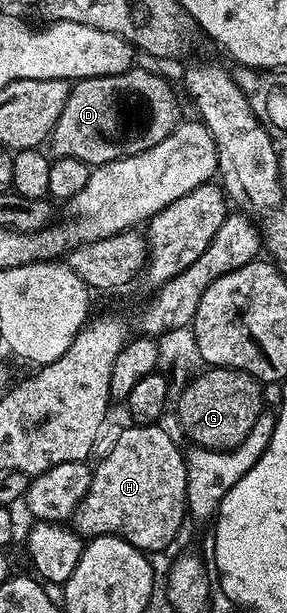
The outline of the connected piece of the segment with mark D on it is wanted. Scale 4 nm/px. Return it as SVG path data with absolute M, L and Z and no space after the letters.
M135 65L124 73L77 80L70 88L70 96L68 101L64 101L64 110L56 125L50 130L48 147L59 159L76 157L76 161L84 161L93 169L120 157L144 153L144 149L152 149L152 145L160 145L160 141L164 141L179 122L178 95L170 88L169 81L145 71L141 65Z

